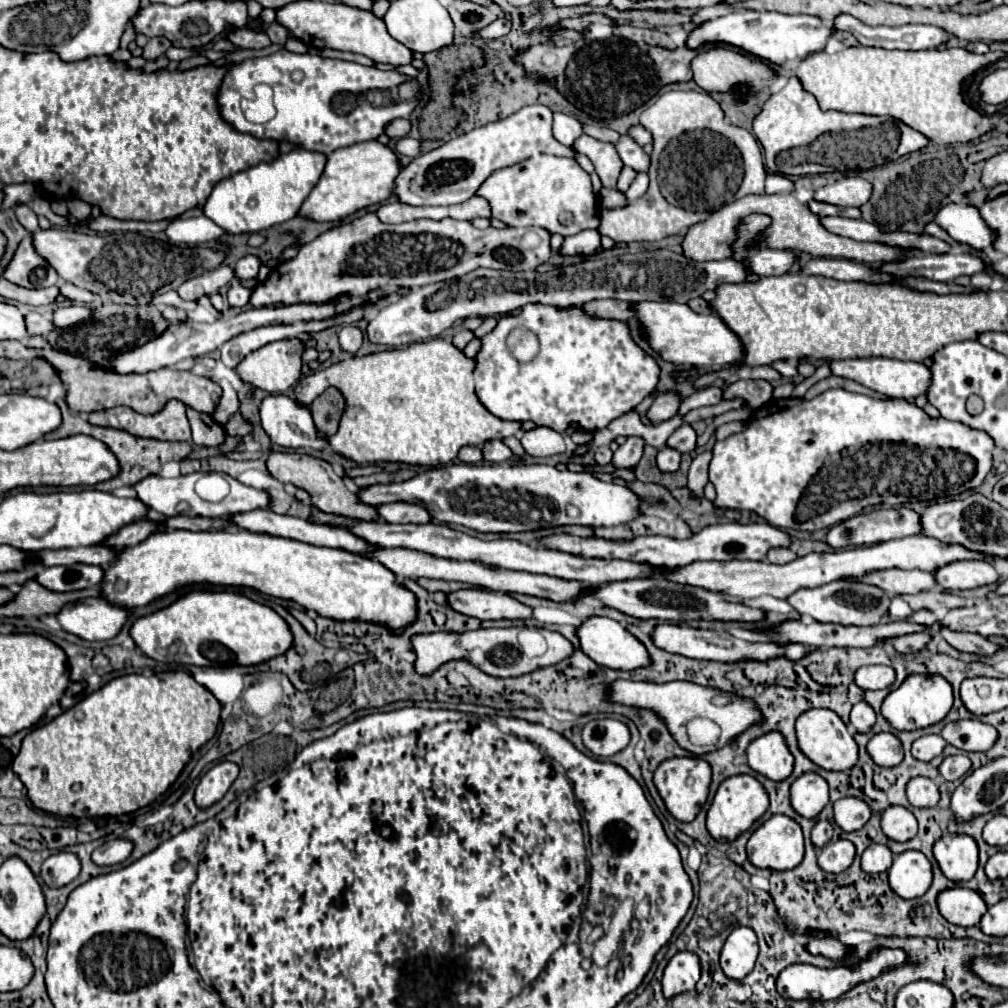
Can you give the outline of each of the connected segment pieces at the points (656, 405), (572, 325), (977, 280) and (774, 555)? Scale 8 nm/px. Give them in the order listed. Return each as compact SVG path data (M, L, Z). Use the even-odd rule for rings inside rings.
M674 392L662 394L662 396L658 396L658 398L652 402L652 406L650 406L648 412L646 412L646 418L650 420L652 426L658 426L660 422L672 418L672 416L676 414L678 406L680 406L680 398L678 398Z
M526 304L518 316L504 316L498 326L482 338L482 348L476 356L474 384L480 402L498 418L534 422L538 426L548 426L560 434L566 432L570 422L578 422L582 430L594 432L608 426L614 418L630 412L640 404L658 384L658 364L652 356L644 354L630 338L626 322L618 320L598 320L586 316L578 306L558 310L556 306ZM524 326L534 332L540 340L540 352L532 362L518 362L506 348L506 336L512 328Z
M976 272L972 276L972 286L978 290L990 290L990 288L994 288L994 282L986 272Z
M774 548L768 552L768 562L772 564L788 564L792 560L796 560L796 554L790 548Z

